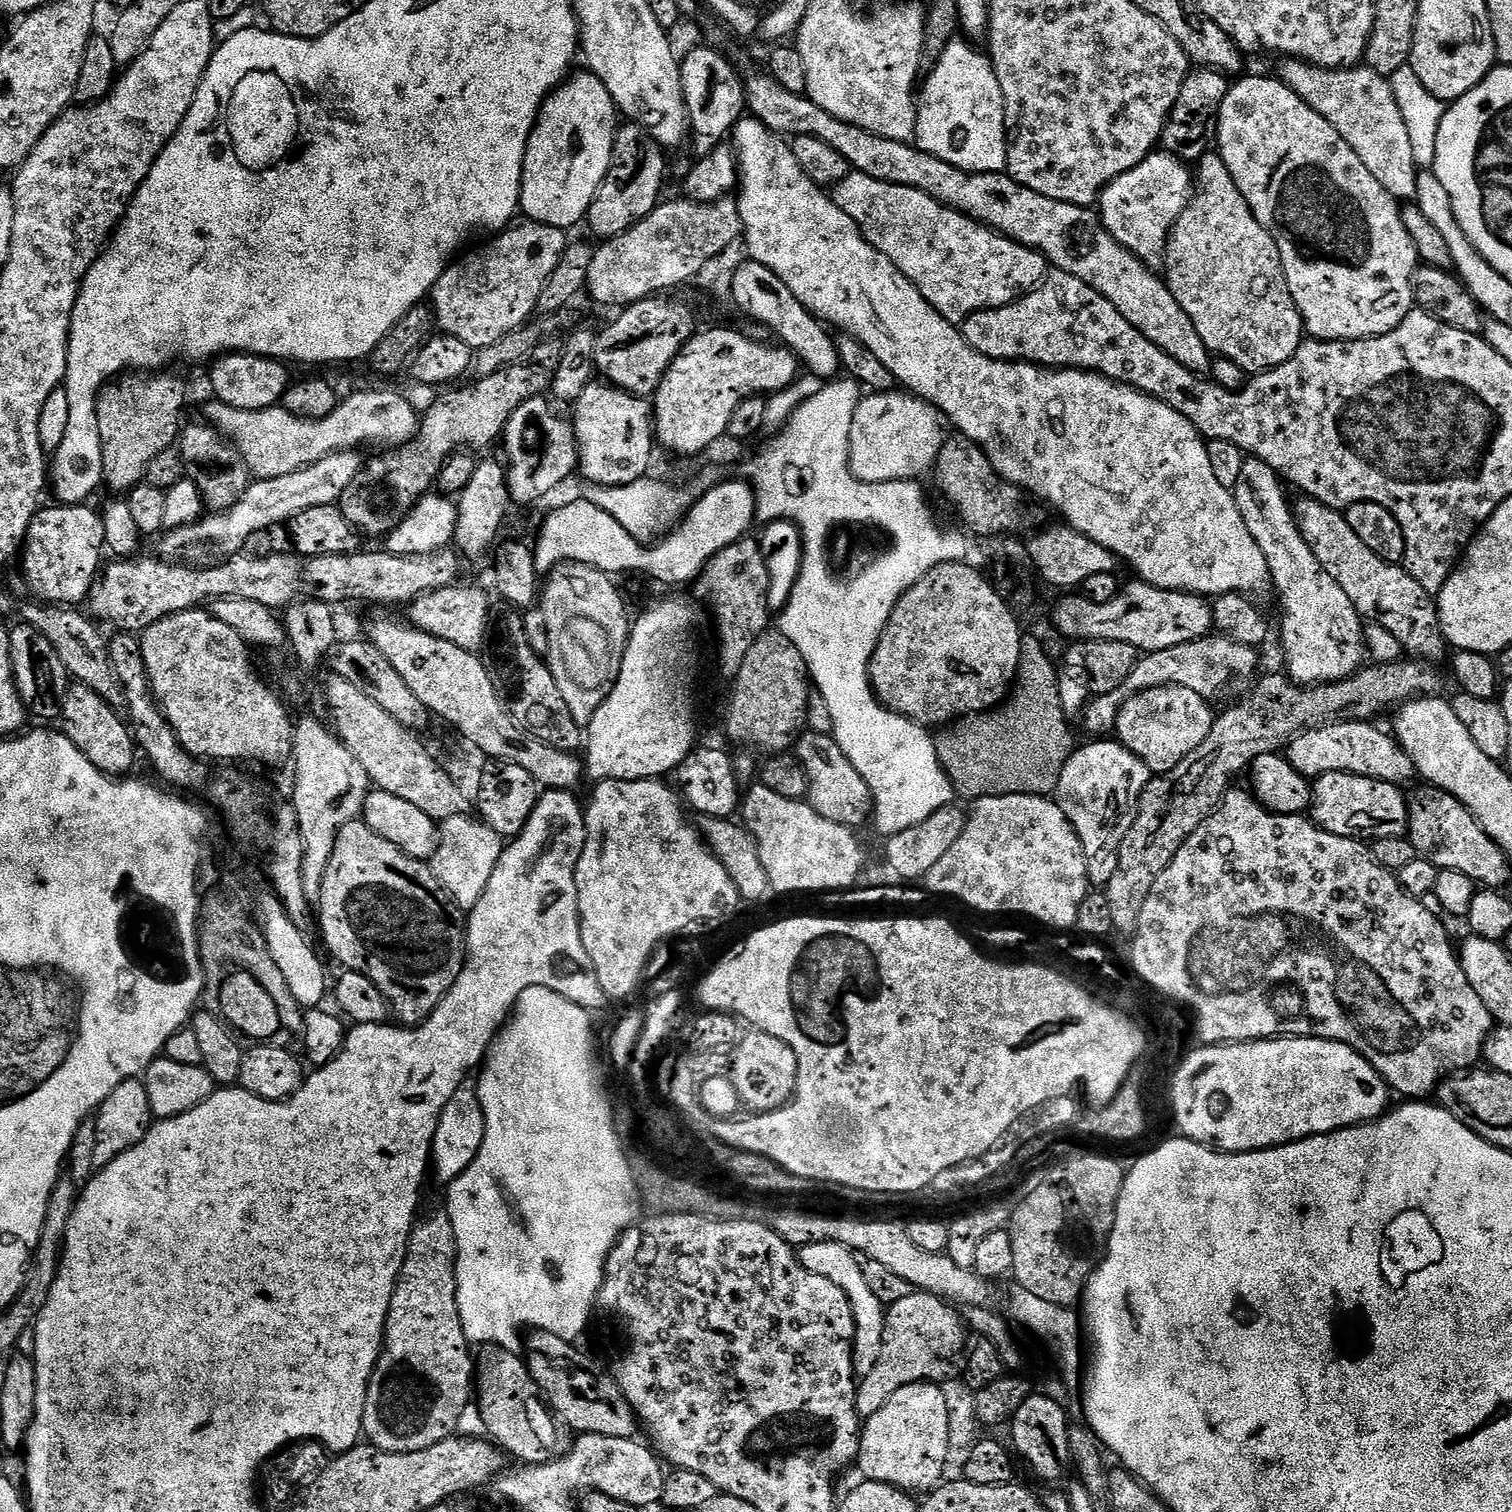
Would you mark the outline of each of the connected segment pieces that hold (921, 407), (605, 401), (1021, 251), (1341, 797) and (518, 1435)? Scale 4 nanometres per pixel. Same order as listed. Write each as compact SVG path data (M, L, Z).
M900 390L865 395L854 410L854 422L850 422L848 469L867 484L915 481L935 465L946 439L943 427L941 413L927 400Z
M607 382L589 383L586 390L582 390L582 394L576 399L574 411L576 413L570 416L572 429L576 435L576 459L578 461L579 475L585 476L588 484L601 484L602 486L626 486L635 480L643 480L649 475L648 467L652 464L652 444L654 448L654 408L645 397L634 396L631 392L624 392L621 388L614 388Z
M849 171L848 177L842 182L838 182L830 192L832 200L843 212L850 214L850 218L858 226L860 235L870 242L870 246L874 246L882 254L886 254L886 258L890 258L890 262L894 262L894 266L898 266L898 270L902 274L906 274L906 278L910 278L910 282L914 282L914 286L922 294L922 298L926 298L926 302L930 302L930 306L934 306L934 310L938 310L938 314L942 314L944 320L949 320L951 324L957 326L963 325L964 320L970 314L982 312L985 308L1000 308L1004 304L1010 304L1013 300L1020 299L1025 292L1032 291L1041 280L1045 279L1046 261L1042 253L1033 249L1022 246L1018 242L1014 242L1010 238L1001 236L999 232L995 232L993 228L988 228L984 224L979 224L977 220L971 220L968 216L963 216L961 212L955 212L953 208L948 208L944 204L939 204L934 198L930 198L930 194L922 194L922 190L914 190L910 186L898 186L890 182L878 182L878 178L870 178L861 172Z
M1349 772L1322 774L1311 785L1310 819L1322 830L1361 842L1408 835L1408 802L1397 785Z
M495 1346L481 1347L478 1352L478 1359L474 1364L474 1388L478 1393L478 1400L480 1396L478 1407L483 1414L484 1429L487 1435L509 1457L514 1456L520 1460L518 1462L523 1462L525 1465L547 1464L548 1461L556 1459L561 1451L561 1425L558 1423L557 1417L554 1415L551 1407L546 1403L540 1387L534 1382L534 1378L530 1374L523 1355L508 1352L504 1348L497 1348Z

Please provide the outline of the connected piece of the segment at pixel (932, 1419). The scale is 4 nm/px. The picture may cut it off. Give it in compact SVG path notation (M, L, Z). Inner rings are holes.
M936 1382L902 1386L878 1414L863 1421L858 1469L864 1480L924 1494L945 1479L944 1467L952 1448L952 1416L948 1413L948 1396L940 1388Z

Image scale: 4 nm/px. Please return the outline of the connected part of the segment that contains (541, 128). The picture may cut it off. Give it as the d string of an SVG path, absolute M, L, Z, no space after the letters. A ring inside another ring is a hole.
M581 70L580 73L569 75L564 83L559 84L547 98L544 99L543 106L540 107L540 113L536 116L536 124L532 128L530 138L526 142L526 150L524 151L524 161L522 162L522 182L520 183L520 207L519 211L523 213L527 219L537 220L539 224L549 224L555 228L571 230L576 223L583 221L588 215L590 206L594 202L594 194L598 194L598 190L602 186L602 182L606 178L606 174L610 170L610 154L614 146L614 138L616 137L616 129L618 127L618 109L616 104L610 98L610 90L606 90L606 86L602 86L602 82L593 72Z

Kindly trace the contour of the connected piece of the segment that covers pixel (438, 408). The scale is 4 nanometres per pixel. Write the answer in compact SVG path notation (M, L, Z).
M559 339L547 340L538 345L523 364L479 377L475 381L477 384L465 383L441 391L444 393L429 406L428 413L425 416L423 413L413 439L399 448L385 451L385 456L376 456L361 467L338 501L340 512L357 533L365 537L387 537L410 509L433 491L438 474L452 453L484 448L495 440L497 443L504 435L506 422L510 422L510 414L514 414L522 402L544 396L551 389L563 349Z

